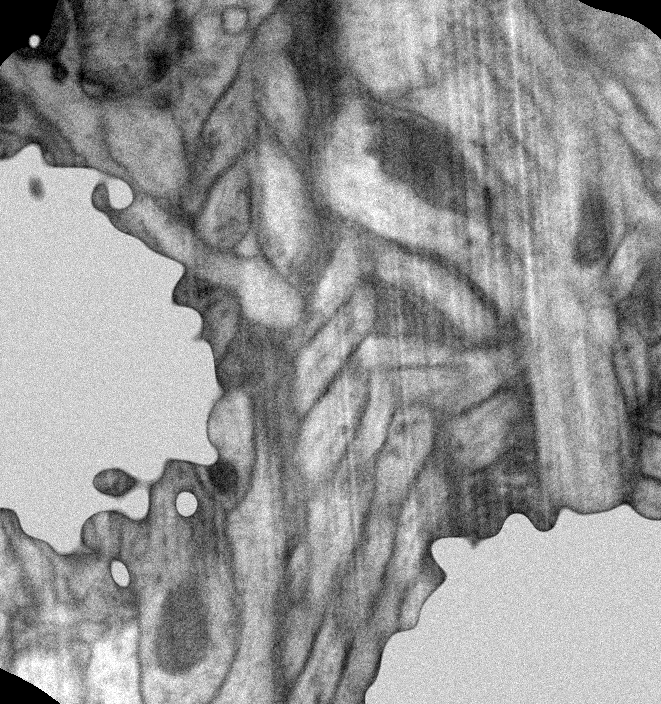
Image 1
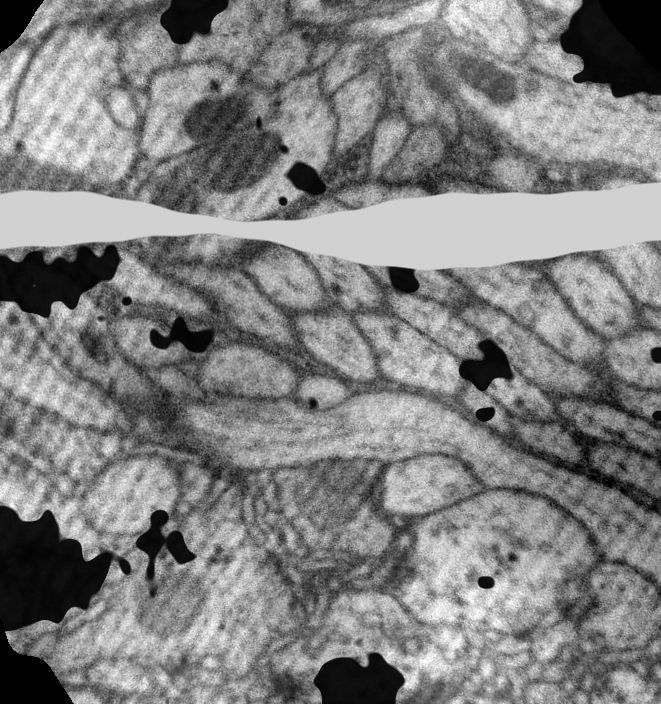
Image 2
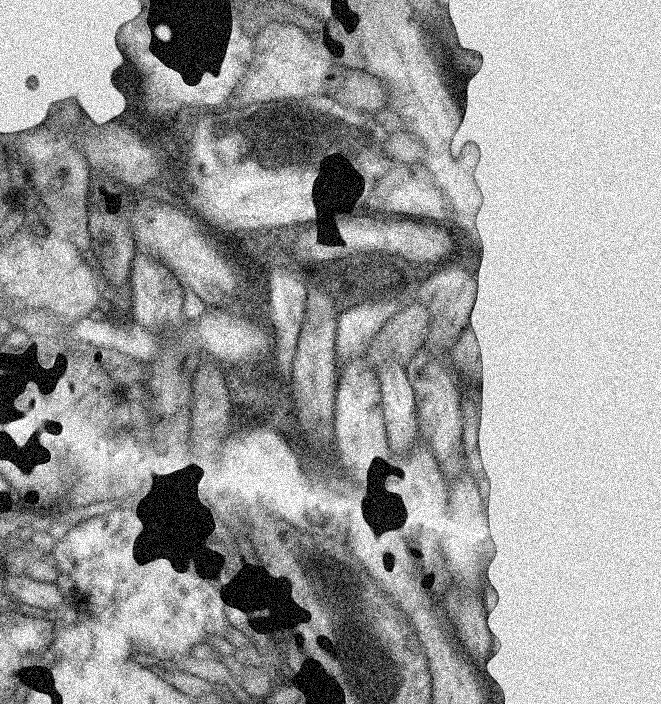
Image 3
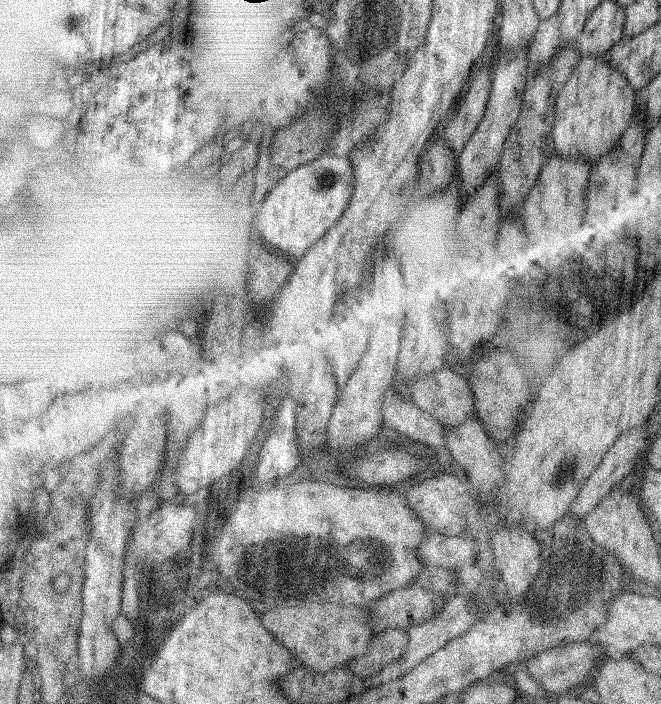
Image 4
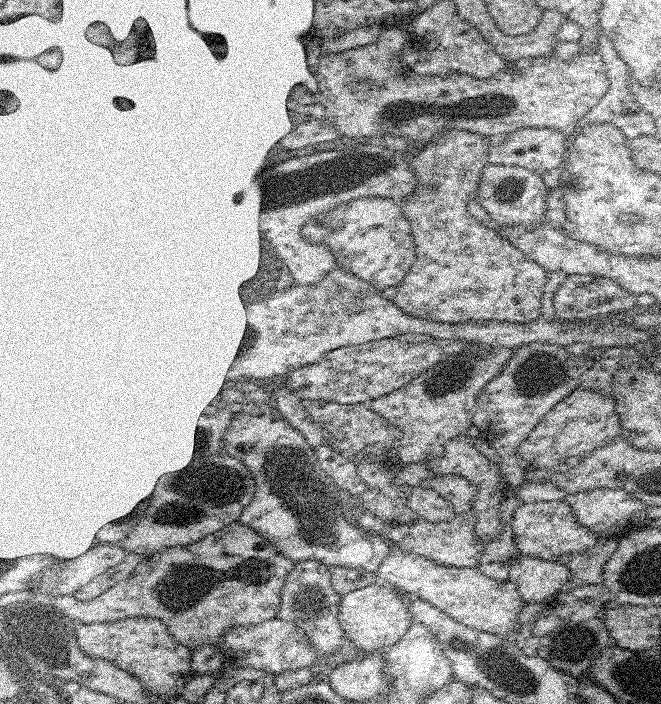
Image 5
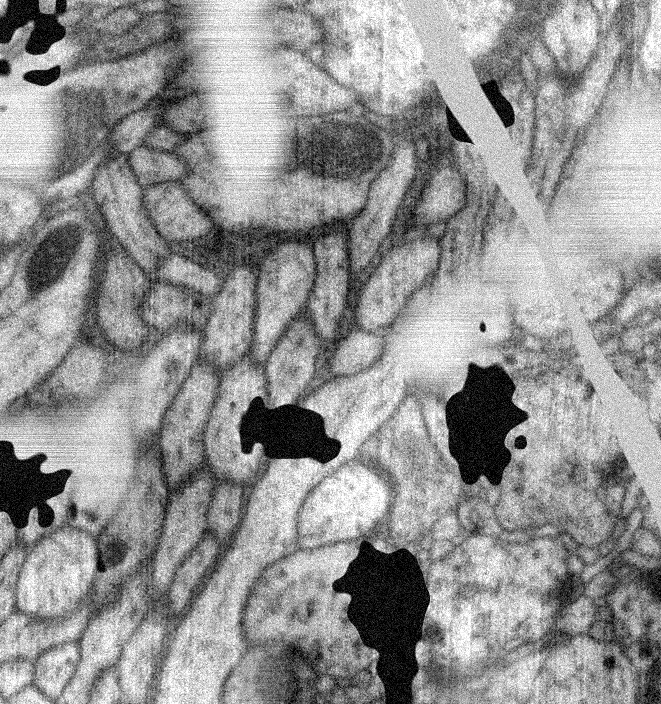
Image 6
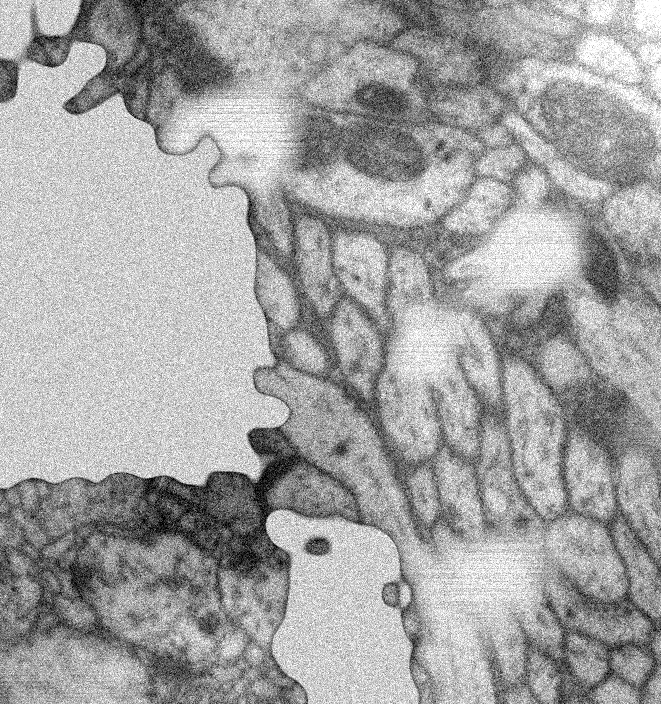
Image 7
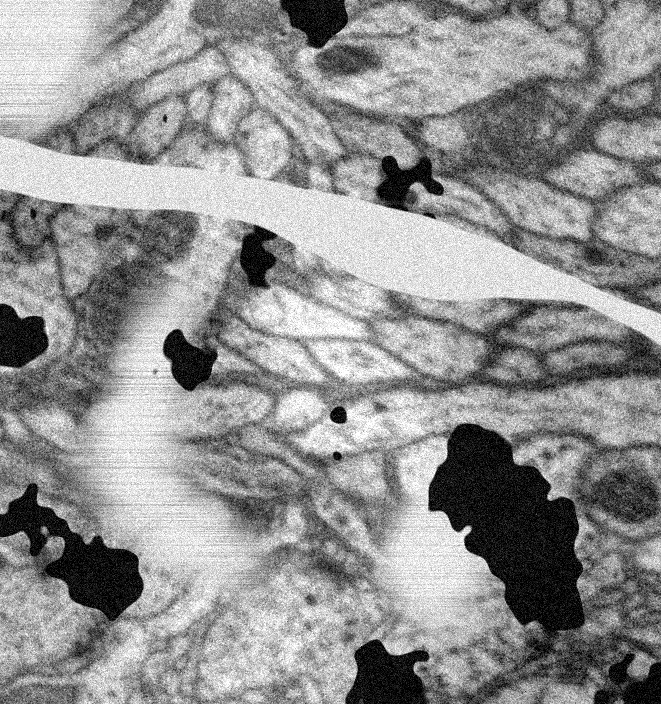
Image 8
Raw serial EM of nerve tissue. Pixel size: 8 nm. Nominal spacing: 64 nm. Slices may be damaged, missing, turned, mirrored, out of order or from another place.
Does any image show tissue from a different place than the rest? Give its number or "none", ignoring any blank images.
5

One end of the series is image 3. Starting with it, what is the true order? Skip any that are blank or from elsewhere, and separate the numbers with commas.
3, 1, 4, 8, 6, 7, 2

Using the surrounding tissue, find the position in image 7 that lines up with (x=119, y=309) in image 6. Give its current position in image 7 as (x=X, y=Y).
(x=523, y=302)

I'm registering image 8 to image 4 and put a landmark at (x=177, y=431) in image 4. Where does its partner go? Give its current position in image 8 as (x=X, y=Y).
(x=196, y=462)

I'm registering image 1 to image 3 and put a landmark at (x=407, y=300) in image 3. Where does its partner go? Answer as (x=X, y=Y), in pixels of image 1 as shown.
(x=431, y=358)

